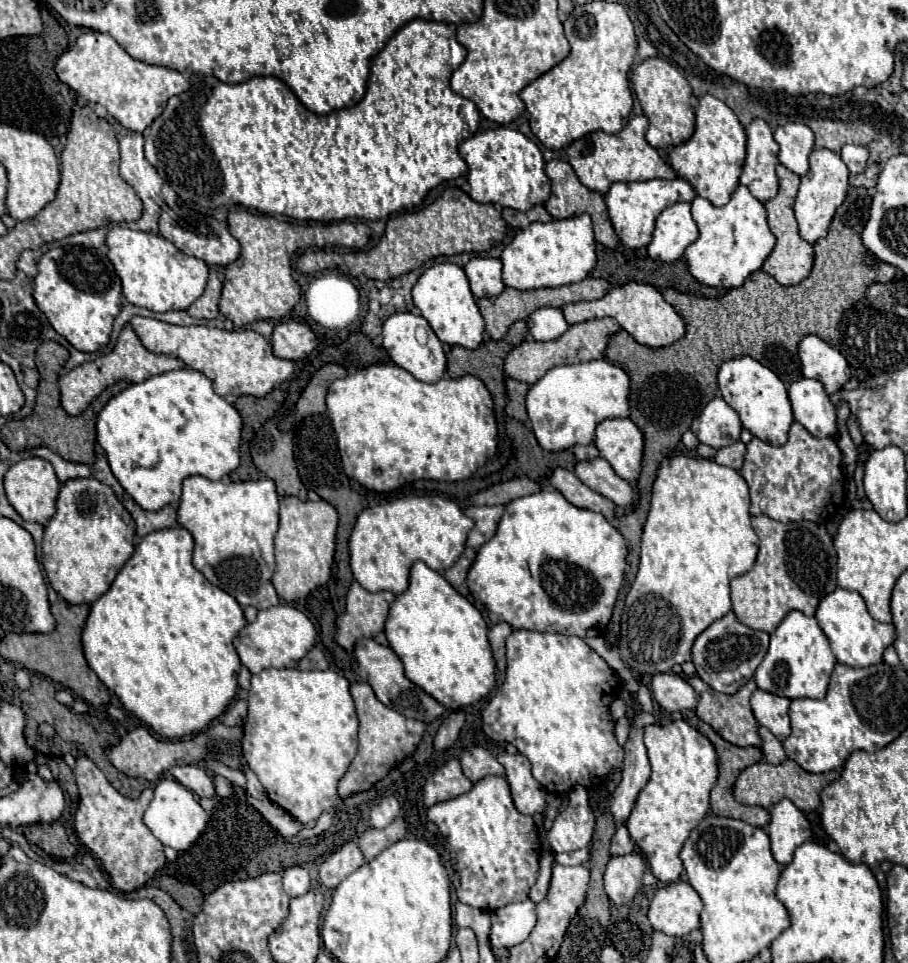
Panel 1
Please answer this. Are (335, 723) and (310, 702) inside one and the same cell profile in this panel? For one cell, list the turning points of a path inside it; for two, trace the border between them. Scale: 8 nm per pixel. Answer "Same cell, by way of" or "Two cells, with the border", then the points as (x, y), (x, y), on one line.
Same cell, by way of (324, 712)

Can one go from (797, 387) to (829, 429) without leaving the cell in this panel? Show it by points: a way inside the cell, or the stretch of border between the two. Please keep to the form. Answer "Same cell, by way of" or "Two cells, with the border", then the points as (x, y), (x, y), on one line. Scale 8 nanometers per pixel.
Same cell, by way of (803, 402), (818, 414)

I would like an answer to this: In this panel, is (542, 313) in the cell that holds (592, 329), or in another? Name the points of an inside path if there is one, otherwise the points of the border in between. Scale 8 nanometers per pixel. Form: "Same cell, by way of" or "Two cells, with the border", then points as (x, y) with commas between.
Two cells, with the border (529, 338), (541, 342), (556, 340), (557, 338), (560, 338), (569, 329), (570, 325)

